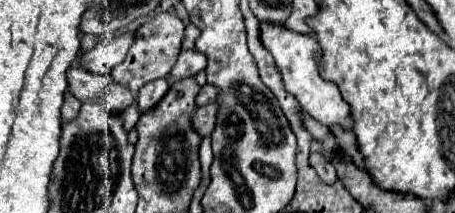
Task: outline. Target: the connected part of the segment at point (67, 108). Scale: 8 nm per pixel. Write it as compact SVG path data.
M68 91L66 93L66 99L64 99L64 105L62 105L62 123L72 121L78 115L80 107L82 107L82 103Z

